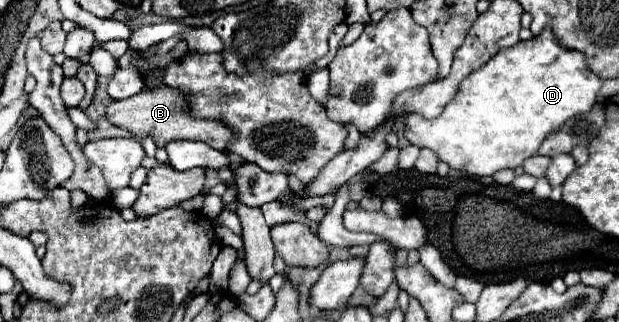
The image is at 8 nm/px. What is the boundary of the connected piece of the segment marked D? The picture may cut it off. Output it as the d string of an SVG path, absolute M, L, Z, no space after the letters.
M545 30L527 42L519 42L513 48L497 52L485 66L481 66L461 84L457 96L445 106L439 118L425 120L417 114L407 118L405 136L415 146L435 150L439 160L447 162L451 168L469 172L473 176L493 176L497 170L521 166L525 158L537 154L541 142L553 130L559 130L569 118L589 112L597 102L601 86L603 80L597 78L597 74L591 74L585 56L577 50L561 46L553 34Z

